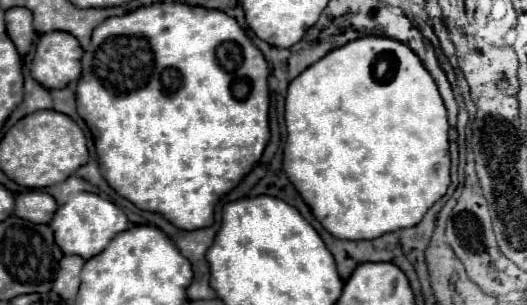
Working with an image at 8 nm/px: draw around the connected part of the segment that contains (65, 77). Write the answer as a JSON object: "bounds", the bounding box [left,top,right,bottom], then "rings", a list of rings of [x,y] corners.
{"bounds":[32,32,84,88],"rings":[[[48,32],[40,36],[40,42],[36,44],[36,54],[32,62],[32,78],[40,82],[44,88],[66,88],[72,80],[80,78],[80,60],[84,50],[80,48],[78,40],[68,32]]]}

